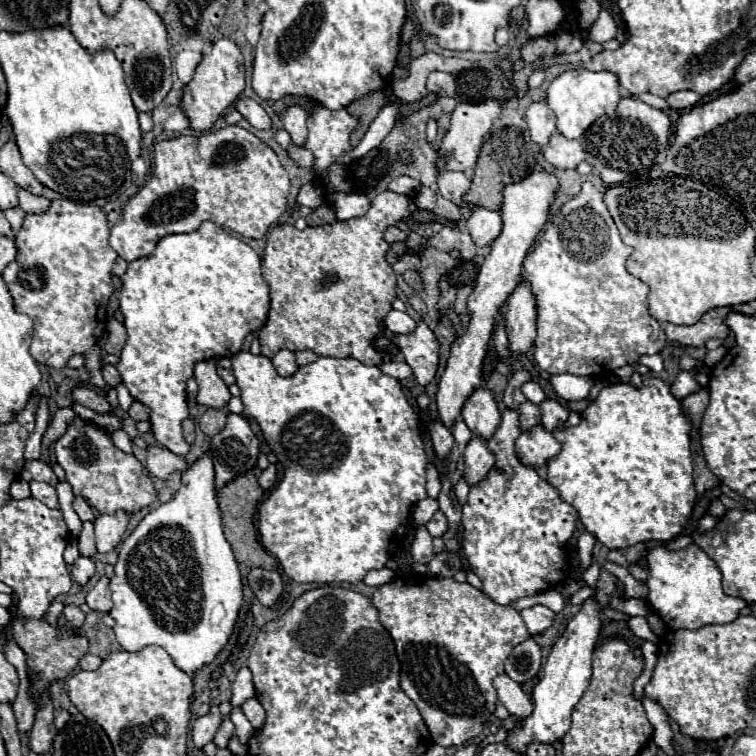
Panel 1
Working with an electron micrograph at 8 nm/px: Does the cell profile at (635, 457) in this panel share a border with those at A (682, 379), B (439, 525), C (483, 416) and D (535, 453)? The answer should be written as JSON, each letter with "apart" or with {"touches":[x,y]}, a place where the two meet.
{"A":{"touches":[672,393]},"B":"apart","C":"apart","D":{"touches":[560,447]}}

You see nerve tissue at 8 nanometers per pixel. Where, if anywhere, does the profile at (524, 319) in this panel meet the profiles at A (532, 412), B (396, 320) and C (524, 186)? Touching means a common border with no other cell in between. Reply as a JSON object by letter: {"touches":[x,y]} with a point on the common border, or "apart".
{"A":"apart","B":"apart","C":{"touches":[512,291]}}

